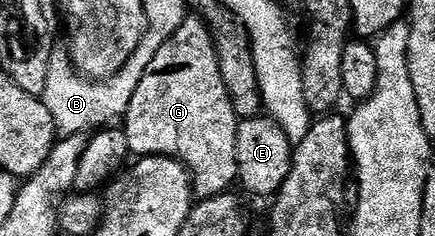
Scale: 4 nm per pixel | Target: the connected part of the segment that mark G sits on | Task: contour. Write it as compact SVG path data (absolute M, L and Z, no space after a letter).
M187 18L146 70L122 117L122 127L129 153L137 157L170 156L180 161L192 176L195 195L200 200L209 200L218 194L216 171L220 168L220 140L233 139L237 120L226 82L222 82L212 32L203 20Z

